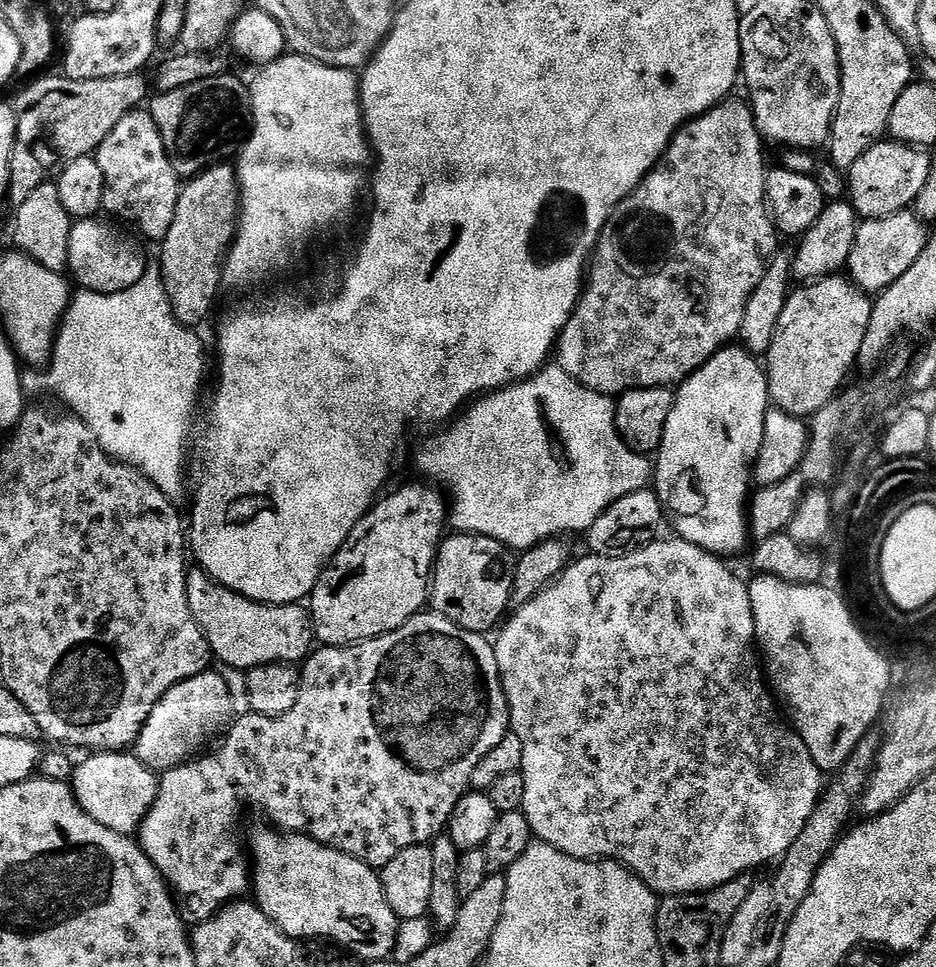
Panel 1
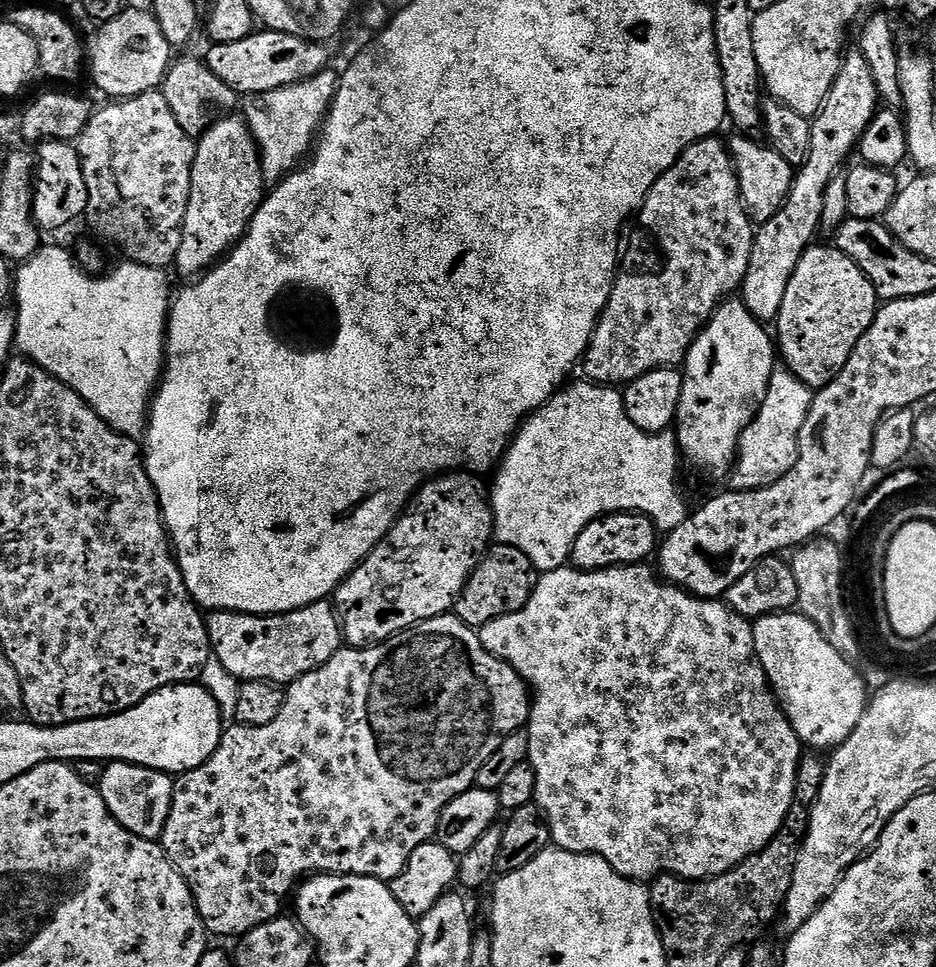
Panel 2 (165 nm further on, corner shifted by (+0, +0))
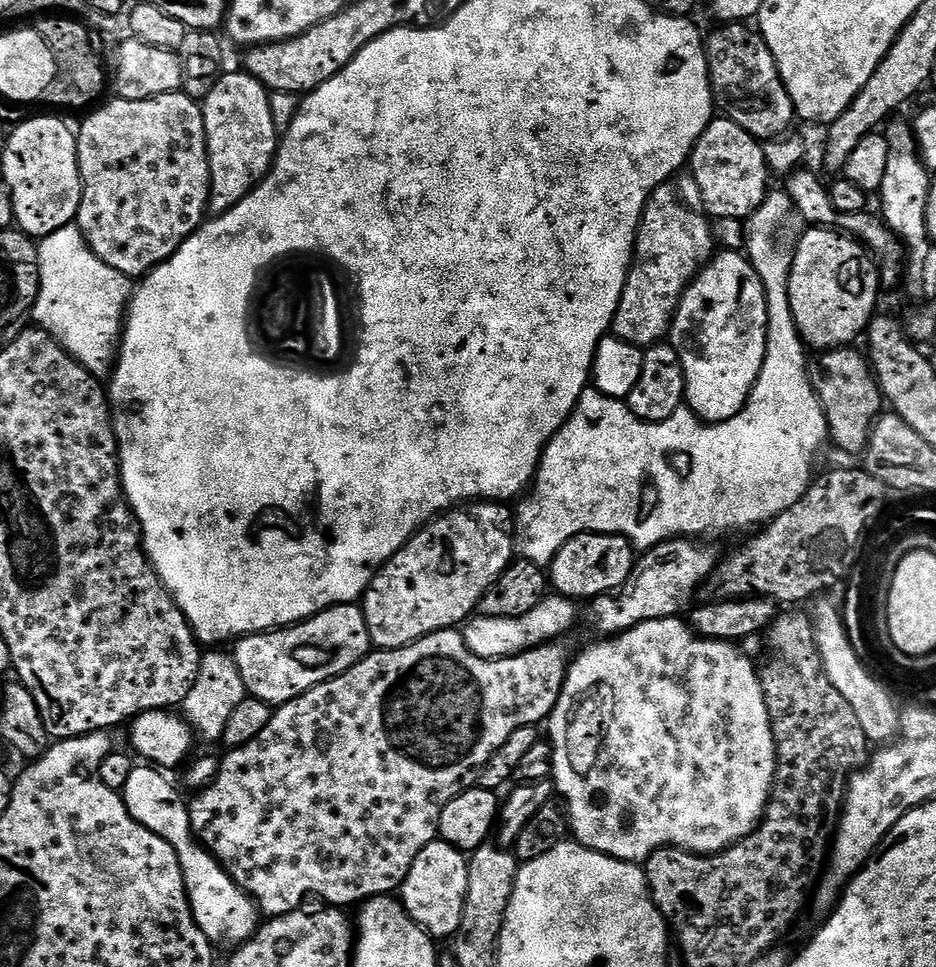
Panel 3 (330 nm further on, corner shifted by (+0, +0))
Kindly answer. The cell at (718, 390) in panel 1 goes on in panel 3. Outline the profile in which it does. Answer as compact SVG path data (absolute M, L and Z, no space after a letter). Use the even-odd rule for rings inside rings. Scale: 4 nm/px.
M717 251L713 255L700 275L685 290L680 305L676 307L676 314L672 317L670 329L670 343L680 356L684 371L687 407L710 424L726 422L744 409L766 358L768 311L762 278L754 270L747 255L737 252Z

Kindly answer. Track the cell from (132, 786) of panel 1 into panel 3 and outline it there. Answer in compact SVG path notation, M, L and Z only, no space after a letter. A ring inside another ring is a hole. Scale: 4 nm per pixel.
M155 766L133 767L122 793L126 810L130 818L134 818L134 822L146 826L146 830L158 834L158 838L170 842L170 846L176 848L194 922L200 927L202 934L206 934L208 941L214 946L245 944L256 933L262 920L256 901L251 900L234 883L230 874L226 874L222 865L197 840L190 826L189 801L186 796L184 800L185 793L179 787L176 789L164 776L167 775Z

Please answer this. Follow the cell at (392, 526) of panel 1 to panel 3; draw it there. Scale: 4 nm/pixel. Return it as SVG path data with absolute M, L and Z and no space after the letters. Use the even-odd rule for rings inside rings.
M472 502L437 516L383 564L363 594L373 645L380 650L405 648L435 632L463 625L513 559L514 512L507 503Z

